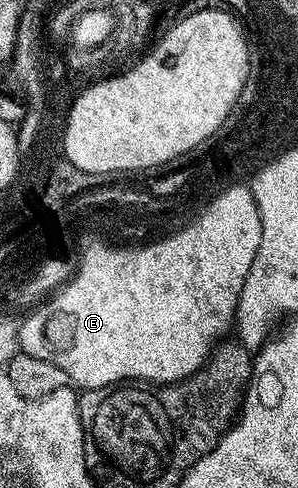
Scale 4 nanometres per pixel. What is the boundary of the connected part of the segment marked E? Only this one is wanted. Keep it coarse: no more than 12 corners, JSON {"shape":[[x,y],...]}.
{"shape":[[247,192],[104,246],[19,324],[80,389],[174,384],[232,331]]}

